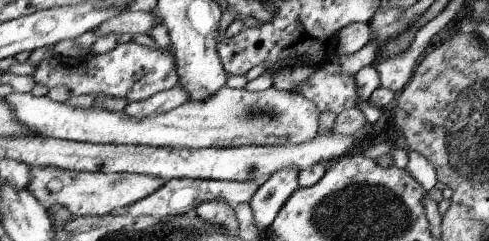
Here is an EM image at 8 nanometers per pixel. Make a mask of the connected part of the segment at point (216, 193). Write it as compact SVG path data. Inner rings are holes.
M170 179L166 181L156 193L144 197L142 201L134 203L132 207L128 207L128 215L136 217L152 217L152 219L164 219L164 217L184 217L184 215L192 215L192 211L202 205L202 203L210 203L210 201L224 201L228 203L232 209L238 203L250 203L252 195L258 191L258 183L256 181L206 181L206 179Z

